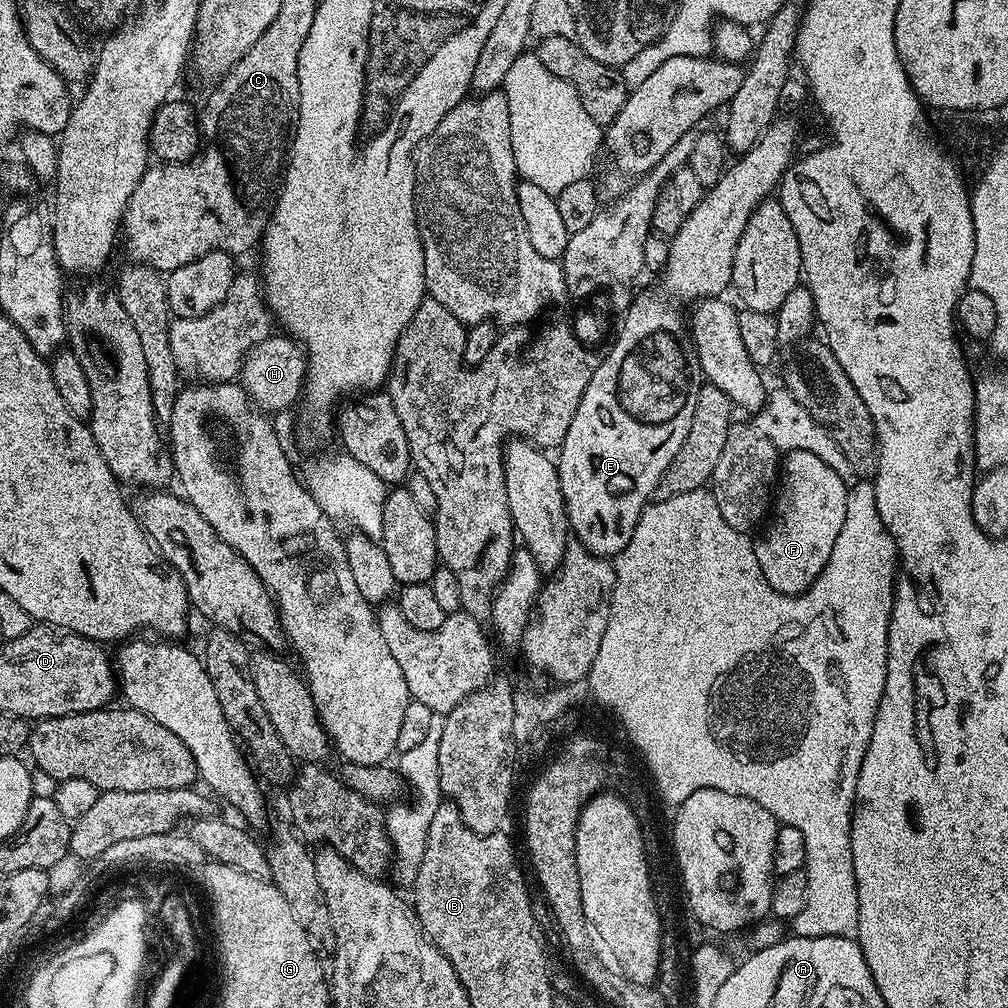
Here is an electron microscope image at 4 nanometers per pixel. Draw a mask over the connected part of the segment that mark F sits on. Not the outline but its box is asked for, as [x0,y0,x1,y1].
[754,450,849,596]

